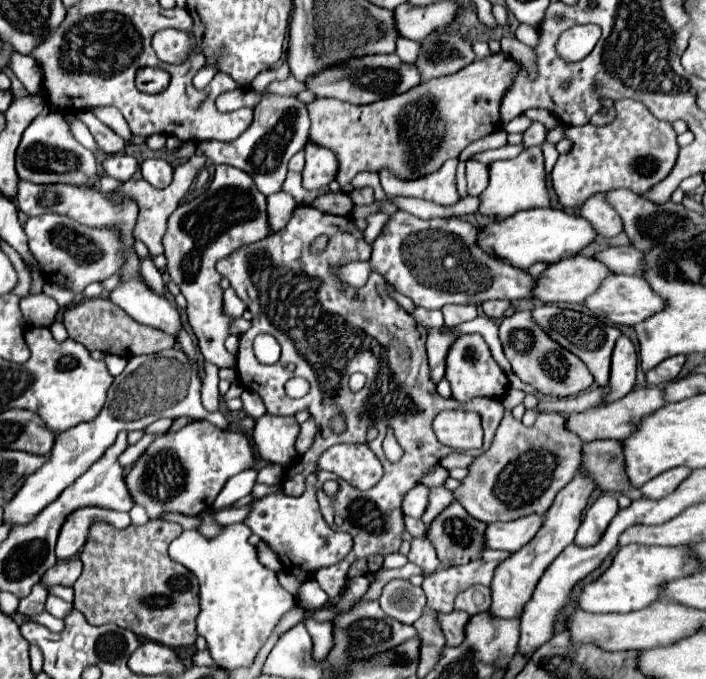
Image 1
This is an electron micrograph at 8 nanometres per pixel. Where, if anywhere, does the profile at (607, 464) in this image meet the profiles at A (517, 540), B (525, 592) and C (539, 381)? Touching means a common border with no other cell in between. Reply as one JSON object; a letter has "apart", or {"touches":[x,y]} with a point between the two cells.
{"A":"apart","B":{"touches":[591,475]},"C":"apart"}

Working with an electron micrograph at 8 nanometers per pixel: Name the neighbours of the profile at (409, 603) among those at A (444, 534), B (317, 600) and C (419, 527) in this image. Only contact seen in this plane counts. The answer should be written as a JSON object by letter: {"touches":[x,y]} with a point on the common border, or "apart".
{"A":"apart","B":"apart","C":"apart"}

